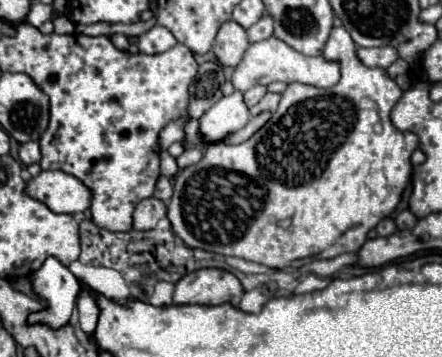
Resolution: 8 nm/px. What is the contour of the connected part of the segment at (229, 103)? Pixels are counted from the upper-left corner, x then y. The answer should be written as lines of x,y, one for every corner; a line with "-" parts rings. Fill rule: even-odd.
232,92
202,114
200,132
206,136
206,142
222,142
238,128
244,128
248,122
250,112
242,100
242,94

